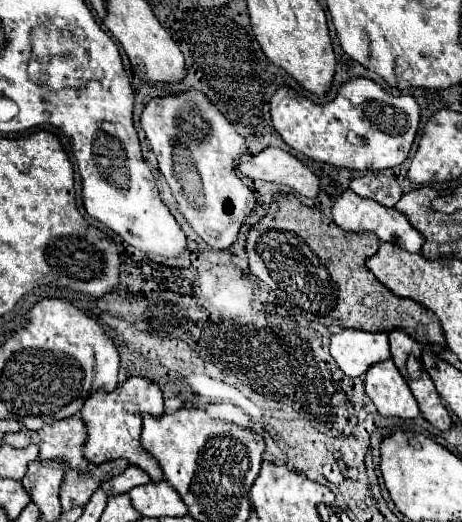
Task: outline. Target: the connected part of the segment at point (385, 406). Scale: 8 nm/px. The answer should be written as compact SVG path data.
M383 361L377 363L377 367L371 367L365 375L365 389L381 417L415 419L419 415L419 405L393 361Z

